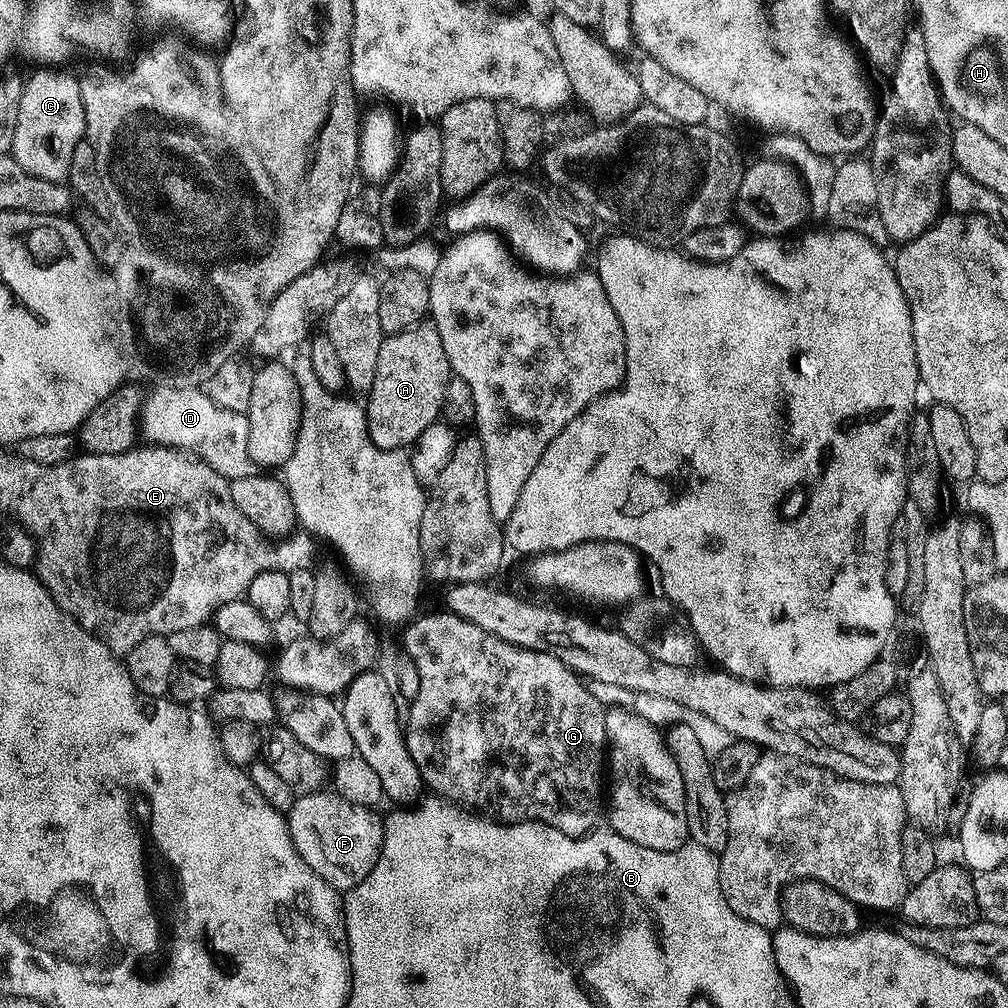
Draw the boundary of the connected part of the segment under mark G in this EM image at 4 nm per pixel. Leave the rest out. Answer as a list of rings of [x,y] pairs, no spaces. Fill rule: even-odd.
[[[441,610],[441,612],[432,612],[429,616],[417,615],[415,619],[411,621],[403,629],[404,632],[404,648],[402,652],[407,659],[414,662],[414,666],[418,670],[418,678],[420,679],[420,695],[418,697],[418,706],[412,708],[412,722],[404,731],[404,740],[408,744],[410,750],[410,758],[414,758],[414,766],[418,766],[420,771],[420,779],[425,785],[428,784],[435,795],[451,802],[460,805],[465,810],[471,810],[485,818],[491,818],[497,822],[503,822],[505,824],[520,824],[523,820],[537,820],[539,824],[545,824],[546,826],[554,826],[554,830],[558,830],[562,834],[567,836],[585,836],[587,832],[592,831],[597,827],[599,818],[602,816],[602,773],[606,768],[606,745],[608,739],[606,738],[606,718],[604,713],[606,711],[605,705],[600,705],[600,700],[591,692],[590,689],[584,688],[585,681],[581,677],[577,676],[575,672],[569,670],[562,662],[558,662],[558,658],[554,658],[550,654],[542,654],[541,652],[535,652],[534,650],[526,650],[525,648],[515,648],[510,642],[502,642],[502,638],[494,638],[494,634],[486,634],[486,630],[482,630],[482,626],[474,626],[474,622],[466,622],[462,618],[458,618],[455,614],[447,610]]]

